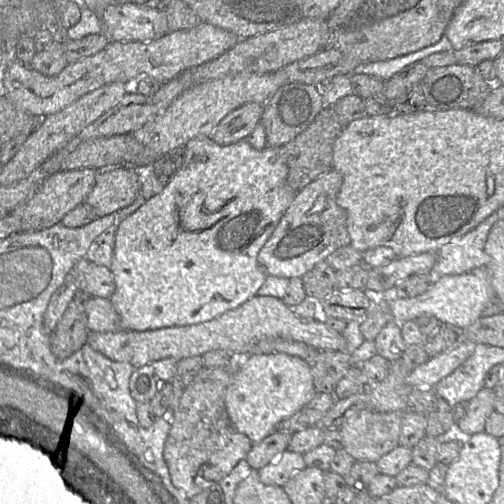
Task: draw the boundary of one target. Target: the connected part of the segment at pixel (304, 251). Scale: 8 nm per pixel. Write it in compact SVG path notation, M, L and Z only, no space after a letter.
M332 169L296 193L257 256L259 266L267 275L288 279L302 278L317 263L325 261L336 249L350 245L347 212L336 202L342 183L342 174Z

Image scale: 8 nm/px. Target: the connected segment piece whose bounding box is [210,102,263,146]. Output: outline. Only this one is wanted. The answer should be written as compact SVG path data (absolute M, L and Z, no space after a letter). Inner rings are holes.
M246 103L228 113L216 126L210 138L226 146L243 140L252 133L261 120L263 105Z

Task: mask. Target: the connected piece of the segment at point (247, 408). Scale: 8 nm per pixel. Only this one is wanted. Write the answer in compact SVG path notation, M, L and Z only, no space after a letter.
M271 353L251 354L245 358L236 358L236 360L238 362L233 379L225 396L226 409L233 426L245 434L253 444L261 442L276 431L282 421L297 413L317 394L309 366L299 357L285 353Z

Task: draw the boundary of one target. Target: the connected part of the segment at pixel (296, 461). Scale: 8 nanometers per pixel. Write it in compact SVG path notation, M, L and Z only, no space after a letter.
M284 451L273 462L258 470L258 476L265 485L281 486L297 472L306 468L302 454Z

